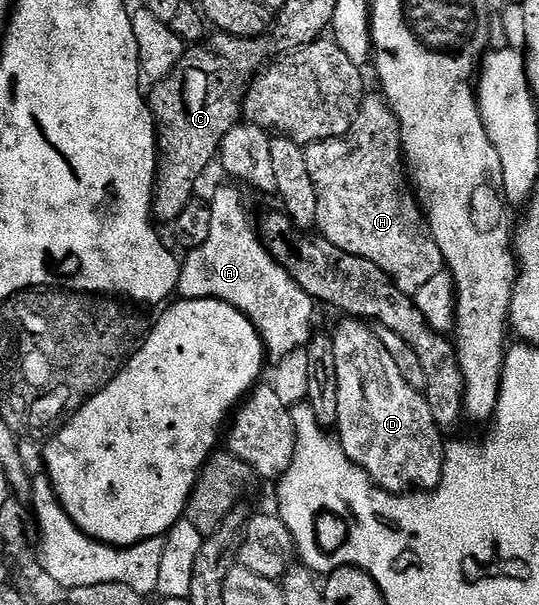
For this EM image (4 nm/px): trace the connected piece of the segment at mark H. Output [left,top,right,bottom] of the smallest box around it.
[314,101,440,293]

